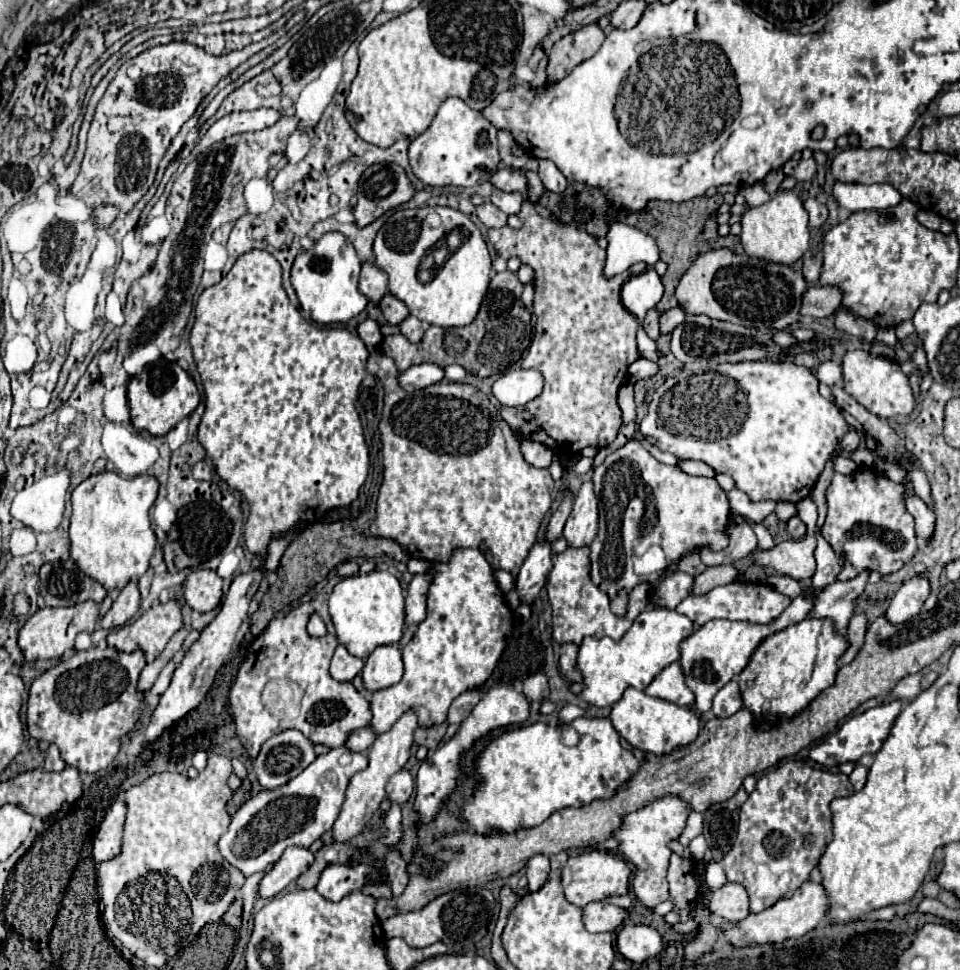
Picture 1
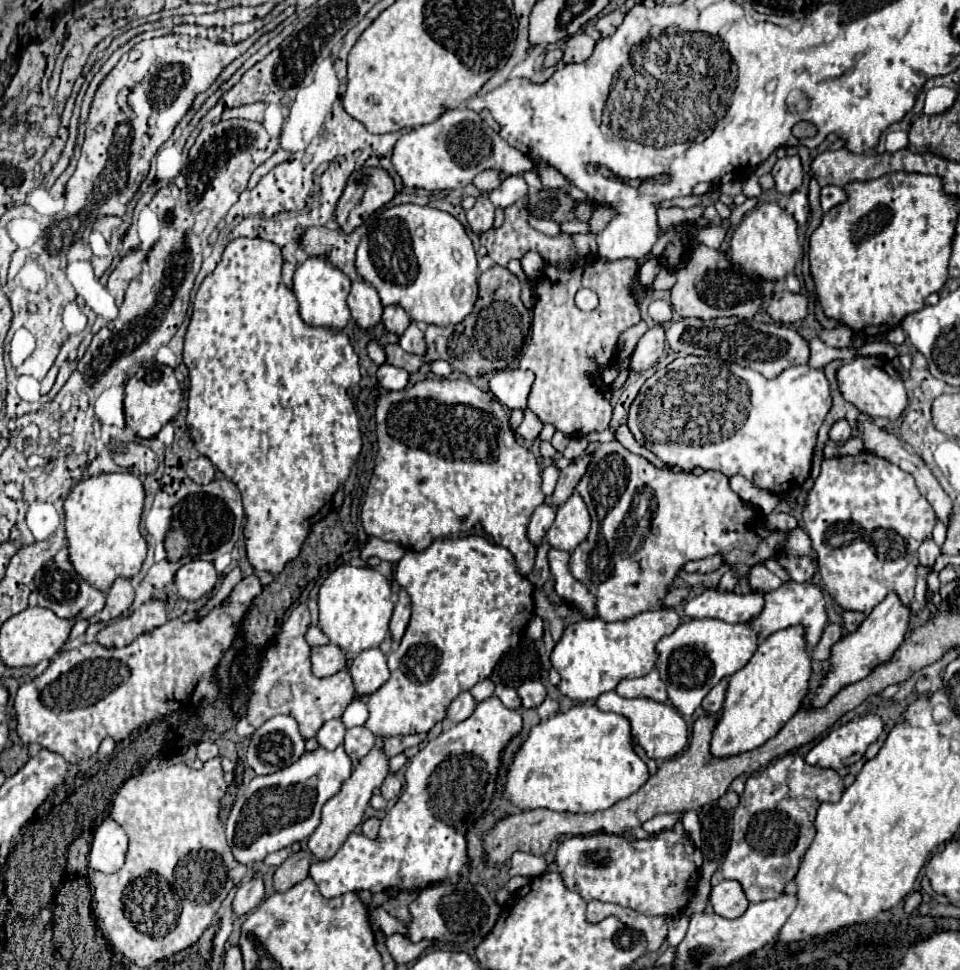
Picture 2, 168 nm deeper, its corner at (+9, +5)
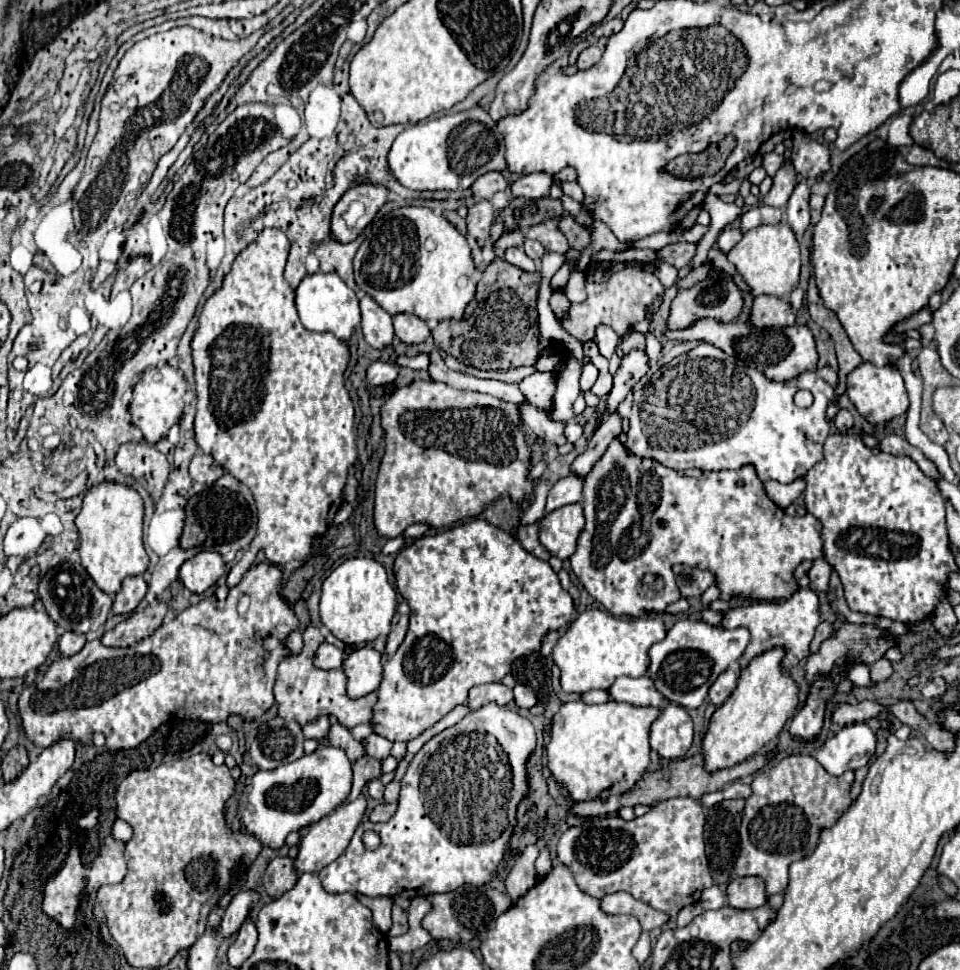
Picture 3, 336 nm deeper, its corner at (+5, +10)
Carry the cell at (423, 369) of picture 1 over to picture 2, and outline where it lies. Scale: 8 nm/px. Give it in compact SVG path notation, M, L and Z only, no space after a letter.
M385 363L377 369L377 381L387 391L401 391L409 381L409 373L405 369L399 369L399 367Z

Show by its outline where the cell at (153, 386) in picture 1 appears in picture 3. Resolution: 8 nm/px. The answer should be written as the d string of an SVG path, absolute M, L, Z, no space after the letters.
M165 364L161 368L149 368L141 376L141 380L135 384L133 400L129 406L131 422L143 432L143 436L149 444L155 444L157 440L161 440L167 434L167 430L179 422L181 410L185 406L185 400L183 400L185 392L187 392L187 382L185 382L183 374L169 364Z

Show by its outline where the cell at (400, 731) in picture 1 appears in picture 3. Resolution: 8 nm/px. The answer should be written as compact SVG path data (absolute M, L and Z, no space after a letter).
M359 794L357 800L337 806L331 814L327 814L325 818L321 818L313 826L309 826L303 840L301 840L301 844L299 844L299 854L295 858L295 870L299 874L303 874L303 872L319 872L321 868L325 868L327 864L337 860L341 856L341 852L347 848L355 828L363 820L365 810L367 810L367 798L365 798L365 794Z

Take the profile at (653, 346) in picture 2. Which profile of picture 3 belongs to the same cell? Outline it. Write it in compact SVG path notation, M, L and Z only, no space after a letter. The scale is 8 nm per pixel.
M631 350L623 356L619 370L613 376L613 390L607 398L607 408L613 412L617 404L631 392L635 382L639 382L649 370L649 356L645 350Z

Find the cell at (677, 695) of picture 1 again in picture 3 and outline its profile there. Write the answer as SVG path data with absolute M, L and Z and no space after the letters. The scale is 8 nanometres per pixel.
M649 674L641 678L621 676L609 688L609 694L615 702L627 702L633 706L655 706L661 708L665 704L663 694L655 688L655 682Z

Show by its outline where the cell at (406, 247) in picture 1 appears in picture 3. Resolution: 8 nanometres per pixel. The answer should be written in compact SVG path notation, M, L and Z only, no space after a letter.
M403 206L383 218L371 222L365 230L365 240L359 246L355 260L355 282L371 298L379 302L391 316L399 312L415 314L421 320L461 320L467 304L475 298L475 260L467 238L441 214L423 206Z

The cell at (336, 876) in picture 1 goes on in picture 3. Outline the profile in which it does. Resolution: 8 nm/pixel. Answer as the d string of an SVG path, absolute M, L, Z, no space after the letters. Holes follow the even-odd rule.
M489 702L479 710L469 712L459 724L433 736L411 760L407 774L401 780L399 808L389 822L371 824L363 820L345 852L319 872L321 884L331 894L359 892L365 896L427 896L435 892L449 892L463 884L481 886L489 882L491 872L503 860L507 840L515 826L515 810L519 800L527 794L525 762L535 750L535 730L527 716L517 710ZM483 736L495 738L499 748L481 746ZM375 830L381 838L379 848L369 850L363 844L363 834Z

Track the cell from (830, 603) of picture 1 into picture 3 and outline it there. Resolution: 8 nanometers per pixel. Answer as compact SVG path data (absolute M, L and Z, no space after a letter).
M799 588L791 594L791 598L787 600L753 600L747 606L739 606L729 610L729 618L725 618L725 622L721 626L725 628L739 628L745 626L751 632L751 642L745 650L745 654L741 656L739 664L747 666L747 662L773 648L773 646L783 646L787 648L787 656L783 660L783 668L789 670L793 666L797 666L803 658L809 656L809 644L815 636L815 630L819 626L819 598L811 588Z

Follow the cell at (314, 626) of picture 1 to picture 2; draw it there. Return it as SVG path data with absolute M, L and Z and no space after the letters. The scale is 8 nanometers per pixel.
M309 627L309 631L307 631L305 637L307 637L307 643L311 647L319 647L319 645L327 645L329 643L329 637L319 627Z

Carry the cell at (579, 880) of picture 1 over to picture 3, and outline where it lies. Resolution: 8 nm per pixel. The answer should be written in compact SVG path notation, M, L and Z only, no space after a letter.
M673 798L659 802L651 808L649 814L625 822L621 816L605 816L605 818L591 818L579 826L569 828L557 846L557 858L571 870L575 884L581 892L603 898L605 894L613 892L627 892L635 900L649 904L655 910L667 912L671 920L677 918L677 912L683 906L695 904L699 894L705 888L713 886L713 878L709 874L709 864L705 856L705 840L703 840L703 826L705 826L705 812L693 798Z

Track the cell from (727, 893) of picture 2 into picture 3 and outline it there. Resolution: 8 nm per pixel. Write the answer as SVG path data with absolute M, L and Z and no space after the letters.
M735 878L727 886L727 902L733 908L757 908L767 902L761 878Z

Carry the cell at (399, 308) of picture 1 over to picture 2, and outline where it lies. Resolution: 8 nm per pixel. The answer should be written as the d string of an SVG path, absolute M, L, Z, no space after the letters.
M389 305L383 311L383 323L385 323L387 331L391 331L395 335L403 335L403 331L409 327L411 319L409 319L409 315L401 307Z

